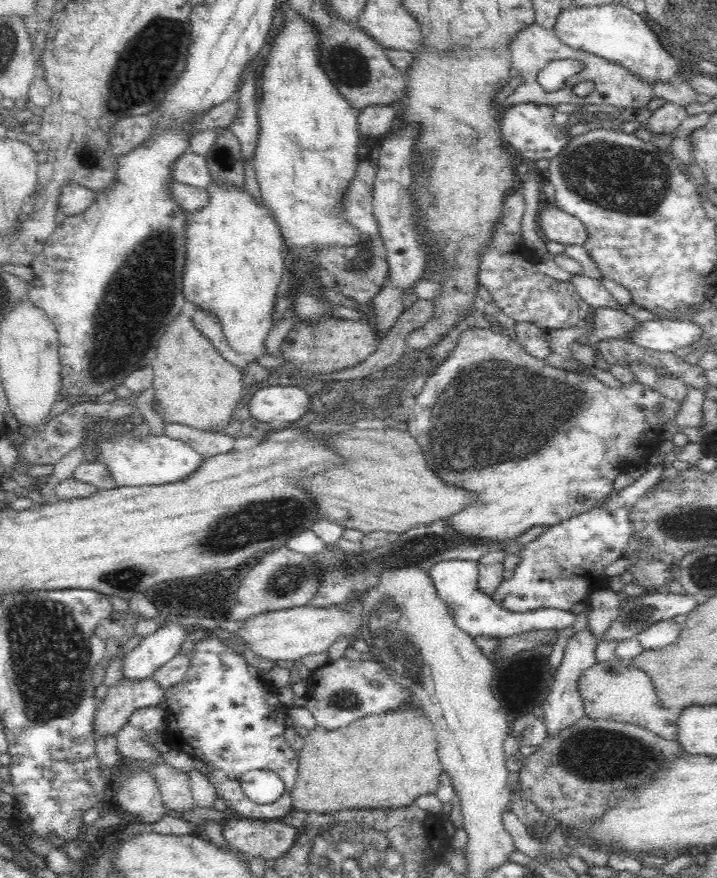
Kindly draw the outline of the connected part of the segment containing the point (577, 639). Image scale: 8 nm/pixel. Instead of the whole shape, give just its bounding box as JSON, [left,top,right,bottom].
[542,628,597,738]

